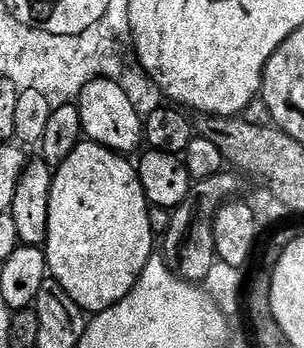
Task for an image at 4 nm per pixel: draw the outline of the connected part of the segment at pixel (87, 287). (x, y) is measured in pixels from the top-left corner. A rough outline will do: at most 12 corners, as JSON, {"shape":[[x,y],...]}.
{"shape":[[81,142],[55,169],[51,279],[86,314],[154,254],[133,161]]}

